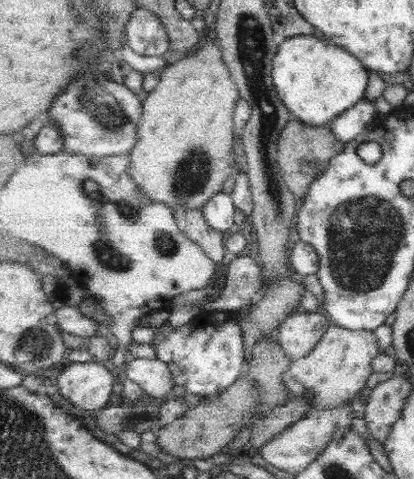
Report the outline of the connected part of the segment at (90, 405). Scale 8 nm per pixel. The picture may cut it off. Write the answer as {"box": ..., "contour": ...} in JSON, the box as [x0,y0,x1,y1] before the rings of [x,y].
{"box":[57,362,115,410],"contour":[[[75,362],[64,366],[57,378],[60,393],[75,406],[85,410],[101,410],[107,406],[113,386],[115,386],[115,371],[109,371],[105,365],[97,362]]]}

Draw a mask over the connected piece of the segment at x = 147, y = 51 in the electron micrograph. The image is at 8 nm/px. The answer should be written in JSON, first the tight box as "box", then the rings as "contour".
{"box":[128,7,171,56],"contour":[[[138,7],[128,24],[128,45],[143,56],[163,56],[171,49],[168,32],[160,18]]]}

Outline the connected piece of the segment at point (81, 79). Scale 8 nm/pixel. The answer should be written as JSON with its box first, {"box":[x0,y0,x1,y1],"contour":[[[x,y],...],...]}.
{"box":[44,63,144,156],"contour":[[[91,63],[82,66],[77,78],[74,78],[63,94],[59,95],[53,106],[49,109],[49,115],[44,123],[57,125],[64,134],[65,152],[69,154],[83,154],[85,156],[115,156],[130,155],[138,141],[138,132],[143,121],[144,106],[137,94],[129,90],[125,84],[117,84],[109,79],[108,73],[99,72]]]}

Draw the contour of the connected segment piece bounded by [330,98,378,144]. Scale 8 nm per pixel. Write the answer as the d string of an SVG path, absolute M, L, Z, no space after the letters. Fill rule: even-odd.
M366 98L361 100L352 109L342 113L330 124L333 134L347 144L355 140L357 136L365 133L371 122L377 118L378 112L374 102Z

